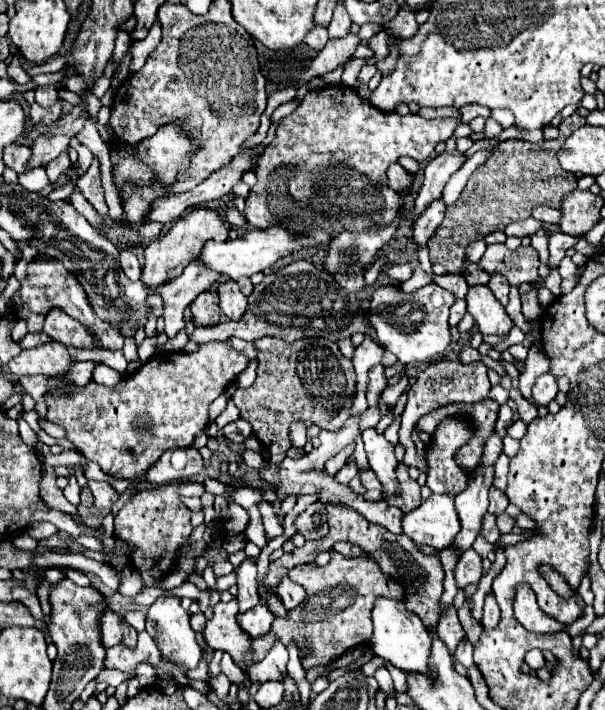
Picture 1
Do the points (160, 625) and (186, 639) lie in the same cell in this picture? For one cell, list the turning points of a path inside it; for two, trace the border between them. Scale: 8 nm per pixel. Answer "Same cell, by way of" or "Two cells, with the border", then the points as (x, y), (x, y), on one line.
Same cell, by way of (173, 630)

